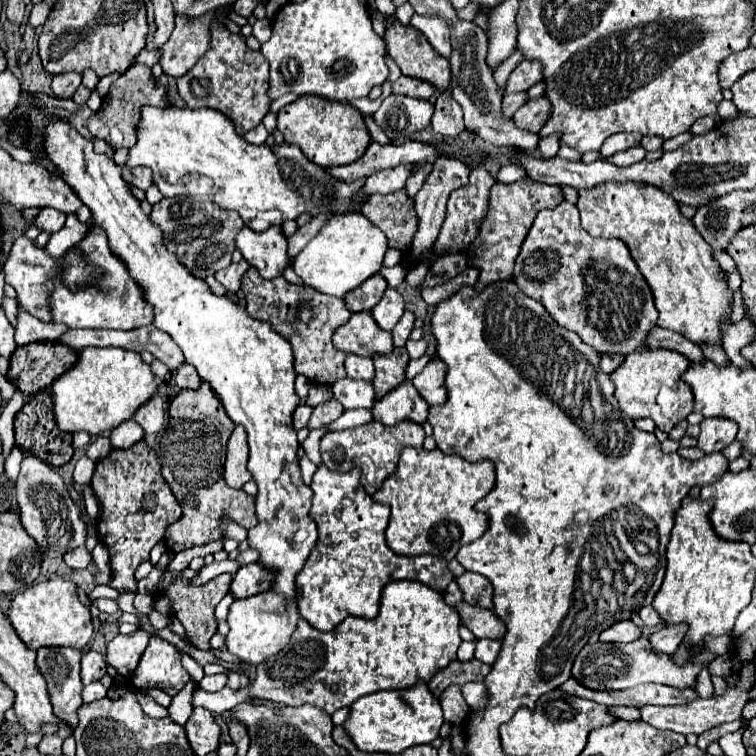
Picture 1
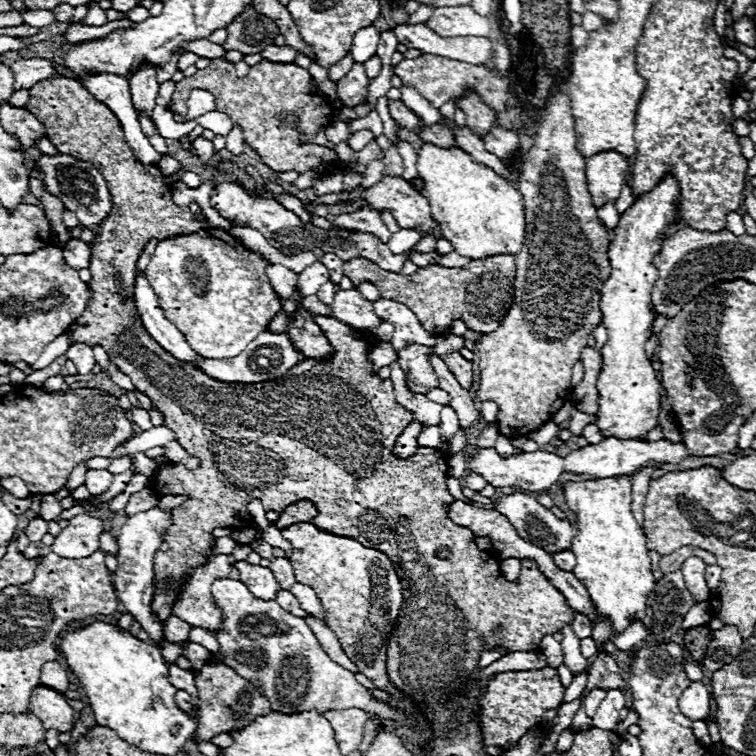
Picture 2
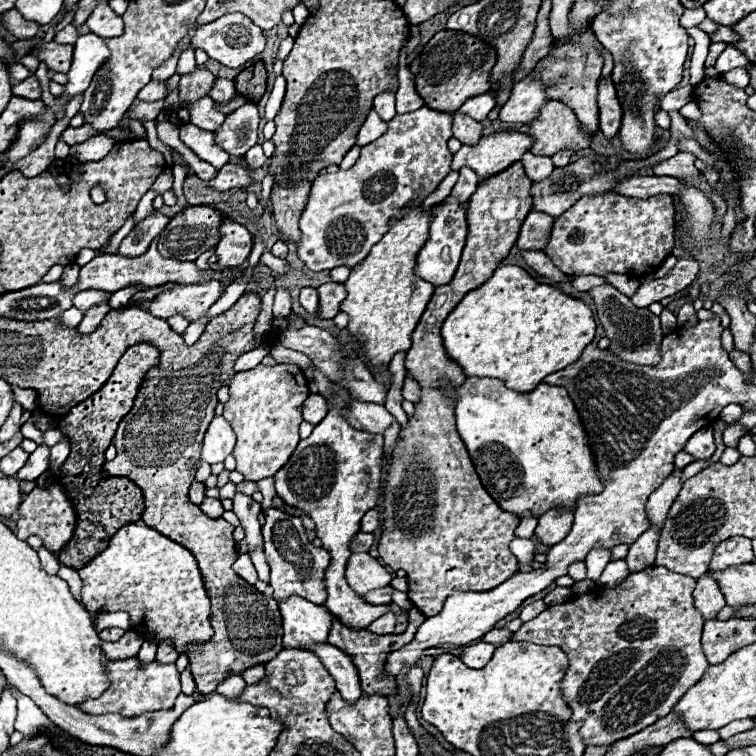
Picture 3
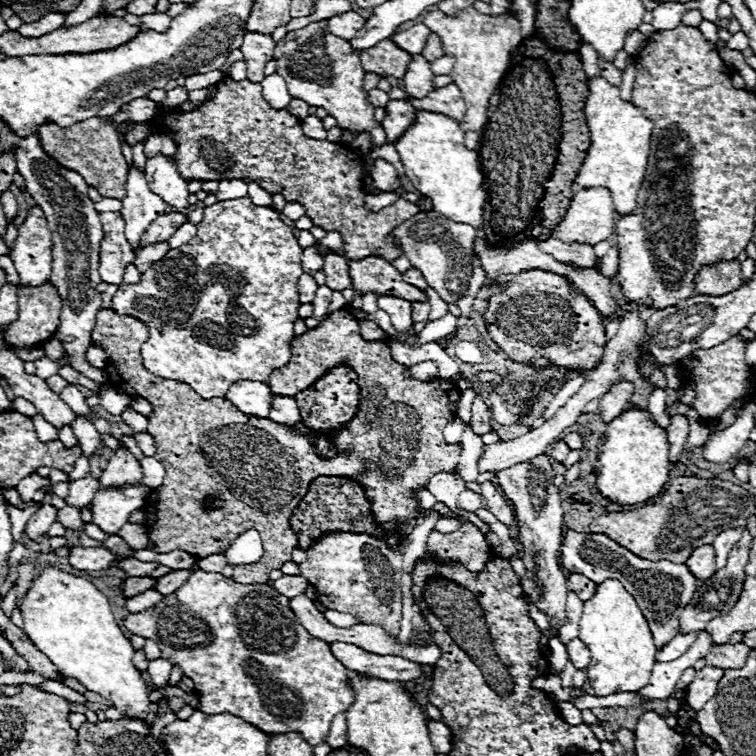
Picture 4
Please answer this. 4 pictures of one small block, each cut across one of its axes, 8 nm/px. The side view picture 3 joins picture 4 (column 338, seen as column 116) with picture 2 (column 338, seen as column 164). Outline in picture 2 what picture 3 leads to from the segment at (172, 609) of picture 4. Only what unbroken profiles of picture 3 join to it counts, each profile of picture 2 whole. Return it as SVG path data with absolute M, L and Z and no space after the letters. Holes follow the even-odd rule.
M216 580L212 592L226 612L226 628L216 636L224 658L210 656L210 660L222 660L230 664L234 672L254 682L272 702L274 712L290 714L302 712L304 708L318 708L324 714L326 708L362 708L370 716L404 722L402 712L394 712L388 704L372 698L368 690L356 682L352 672L328 658L304 618L286 612L274 600L254 598L240 580Z

